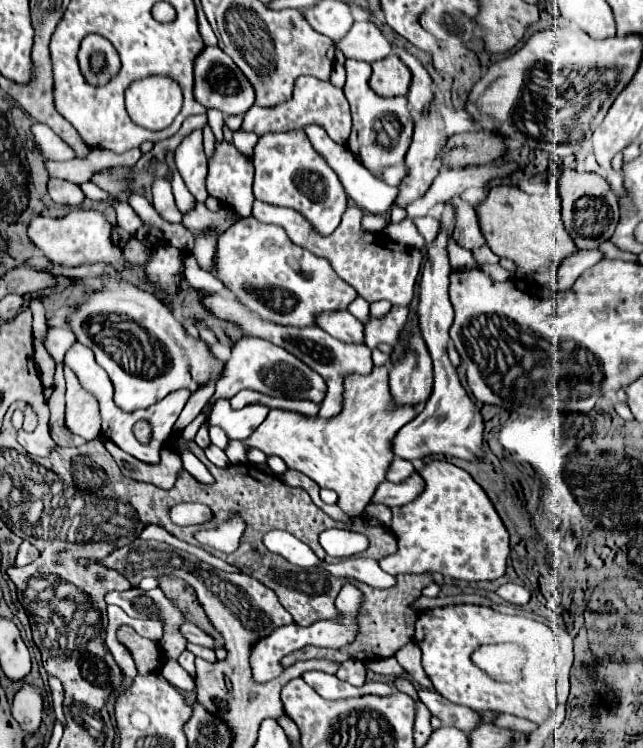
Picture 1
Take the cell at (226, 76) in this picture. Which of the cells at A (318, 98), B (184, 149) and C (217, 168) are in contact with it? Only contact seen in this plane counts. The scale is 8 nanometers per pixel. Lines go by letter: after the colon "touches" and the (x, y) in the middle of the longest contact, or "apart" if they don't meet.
A: touches (248, 109)
B: apart
C: apart

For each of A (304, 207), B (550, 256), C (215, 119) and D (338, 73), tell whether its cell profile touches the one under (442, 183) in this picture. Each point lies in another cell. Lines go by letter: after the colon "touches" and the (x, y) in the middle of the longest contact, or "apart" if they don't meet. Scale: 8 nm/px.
A: apart
B: touches (484, 199)
C: apart
D: apart

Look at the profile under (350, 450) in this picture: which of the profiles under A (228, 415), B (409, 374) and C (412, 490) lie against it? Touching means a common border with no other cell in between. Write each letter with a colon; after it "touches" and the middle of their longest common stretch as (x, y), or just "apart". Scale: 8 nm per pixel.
A: touches (253, 430)
B: touches (392, 397)
C: touches (376, 489)

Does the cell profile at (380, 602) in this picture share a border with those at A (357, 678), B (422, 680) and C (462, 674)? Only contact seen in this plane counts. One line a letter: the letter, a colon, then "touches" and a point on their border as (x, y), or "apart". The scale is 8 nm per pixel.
A: touches (352, 658)
B: touches (403, 646)
C: touches (414, 628)

